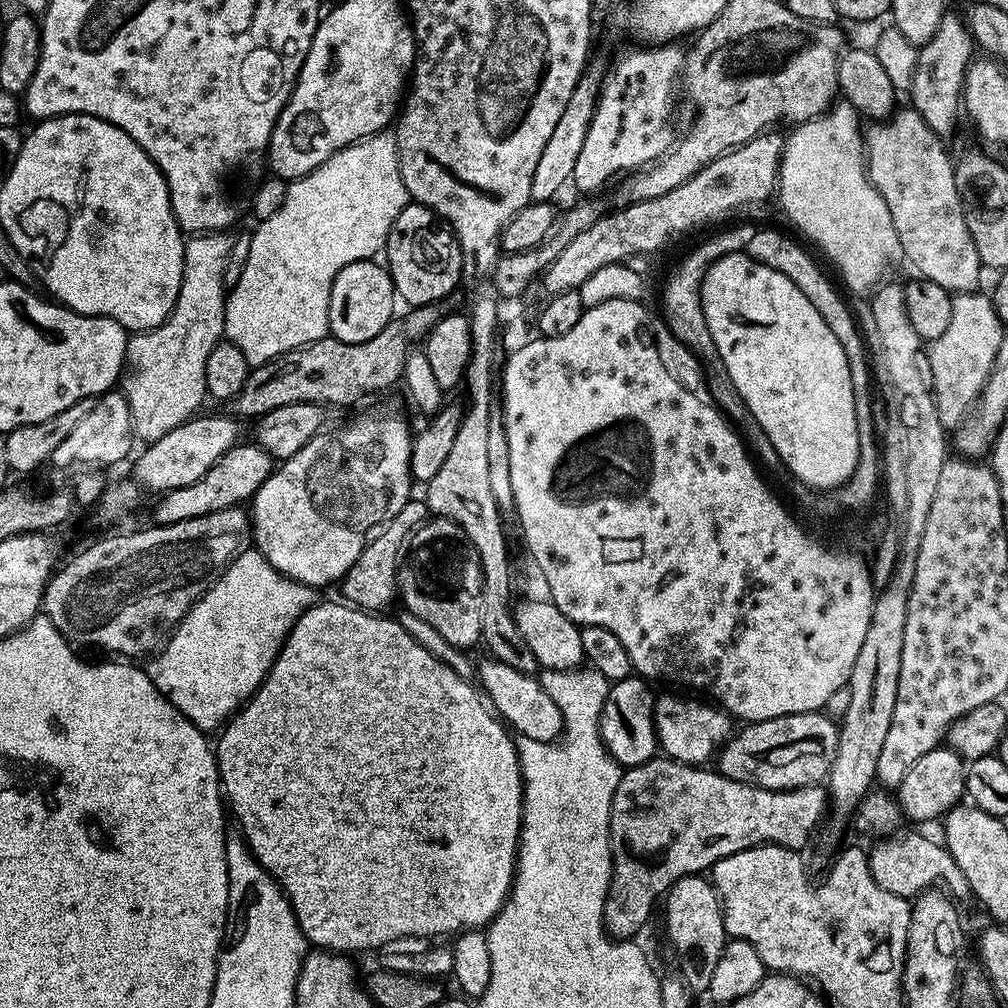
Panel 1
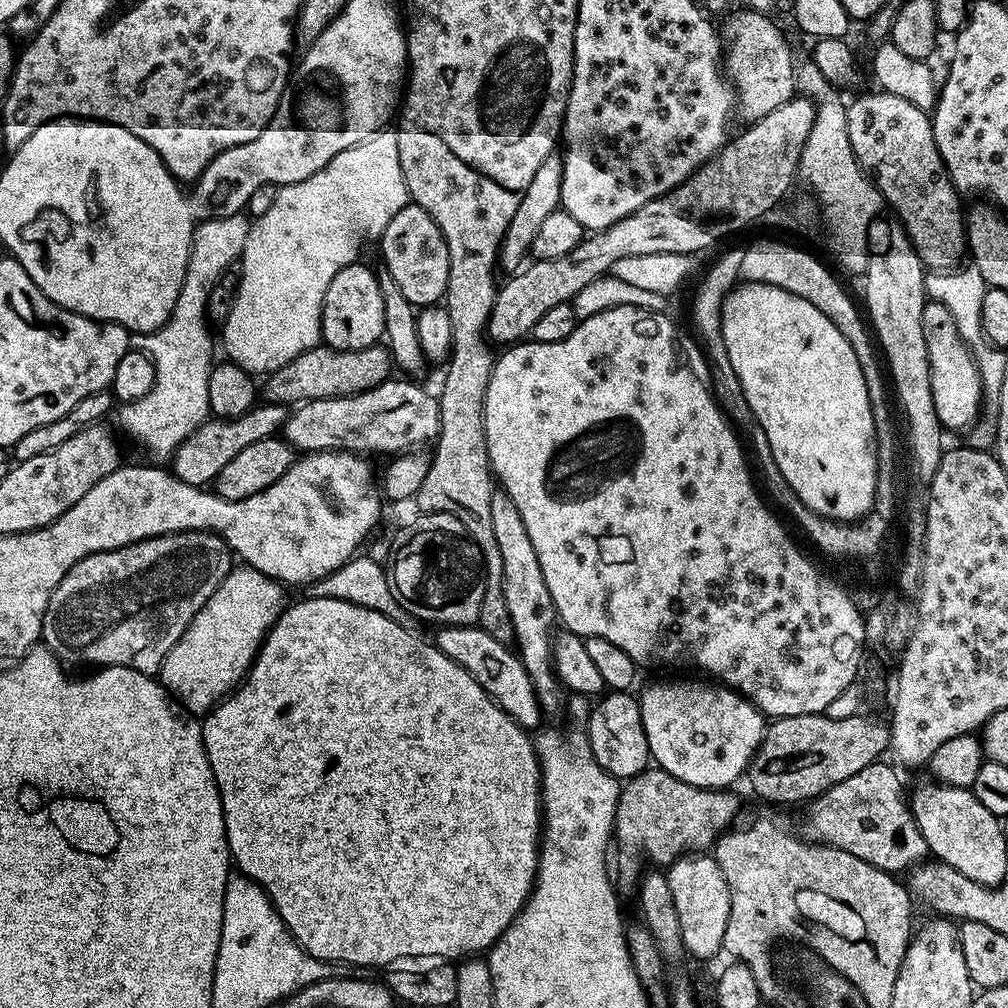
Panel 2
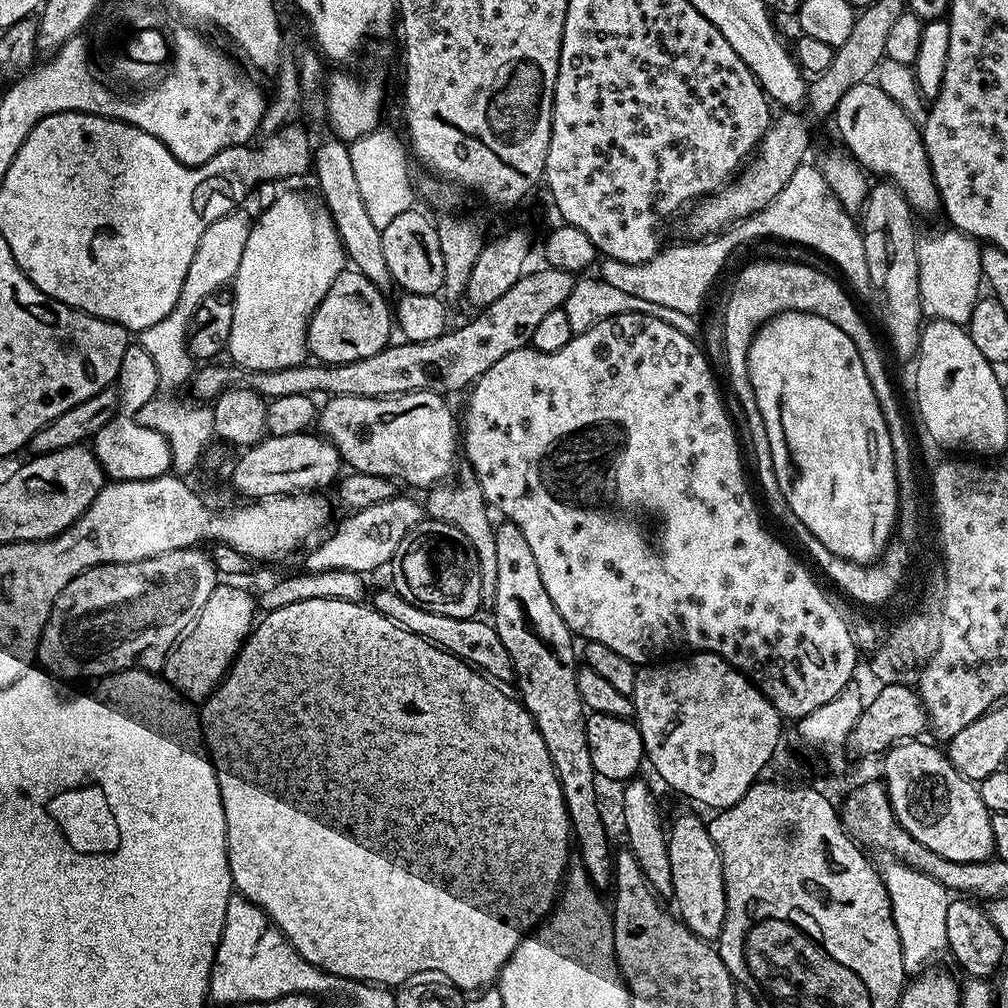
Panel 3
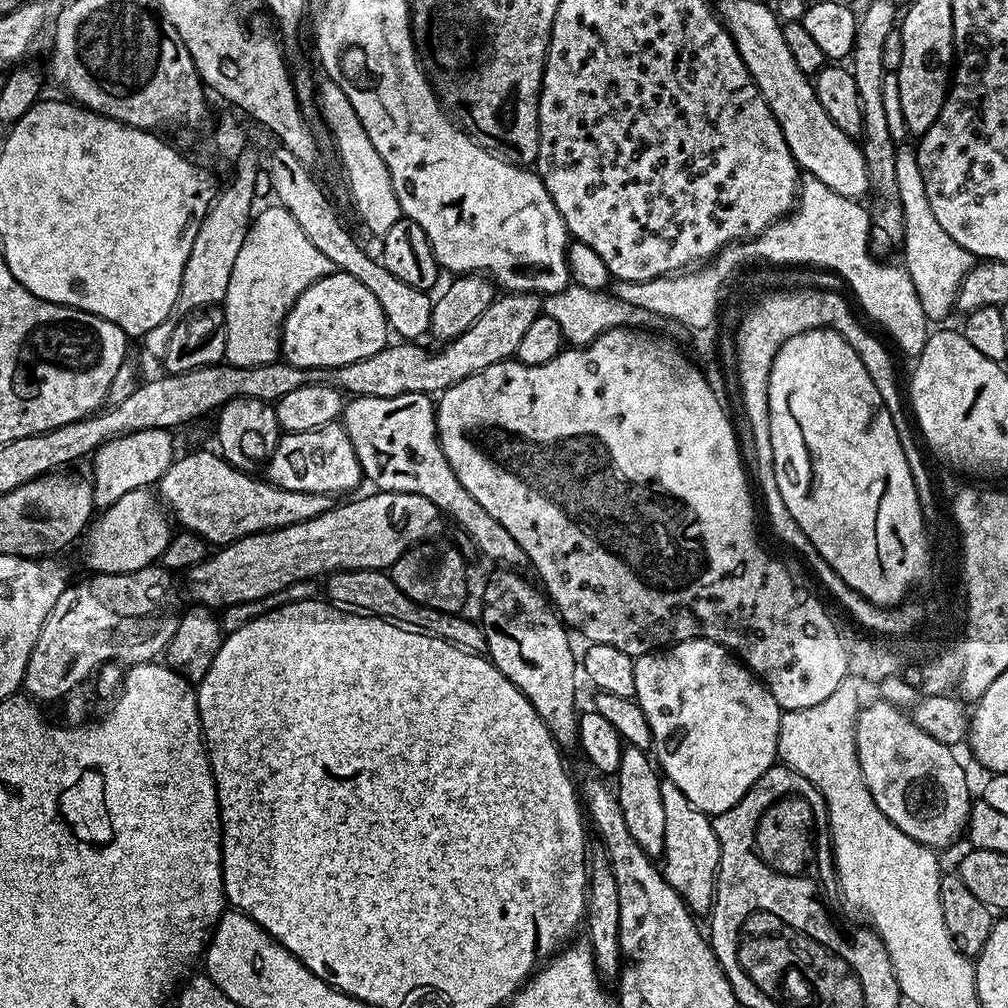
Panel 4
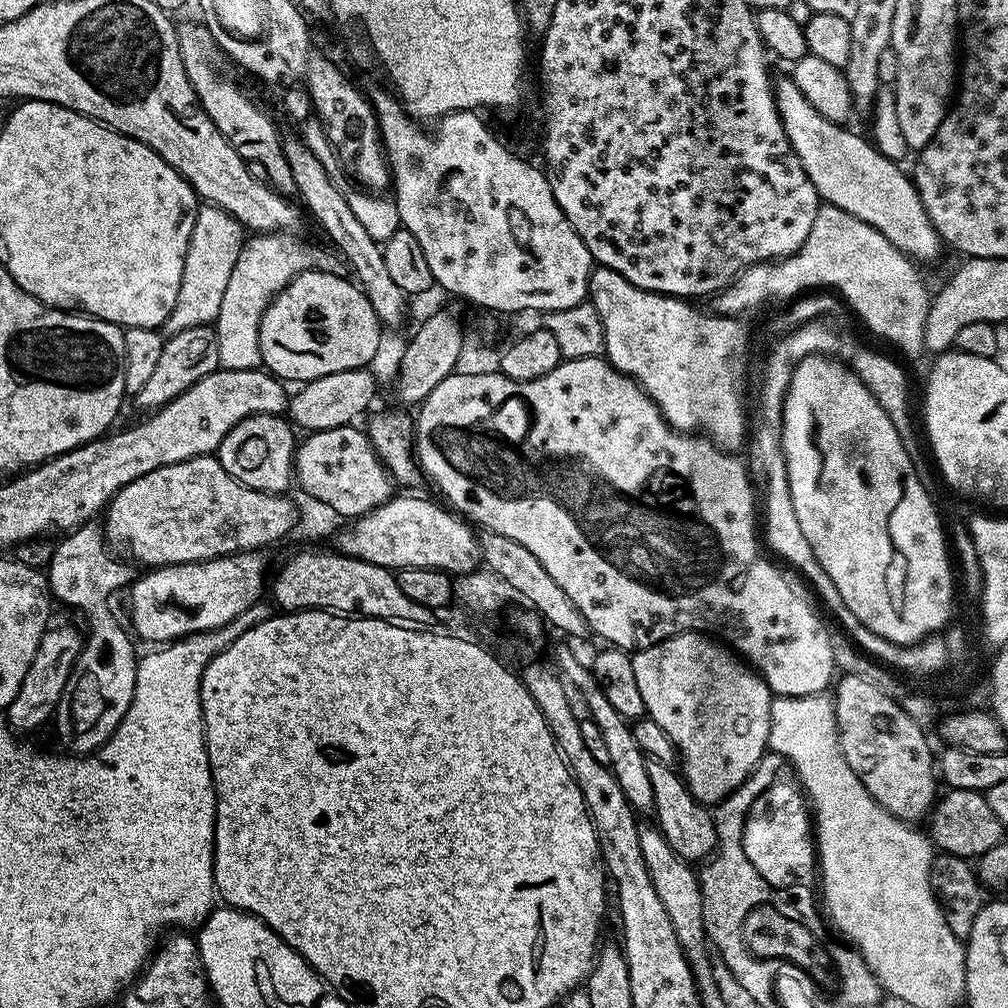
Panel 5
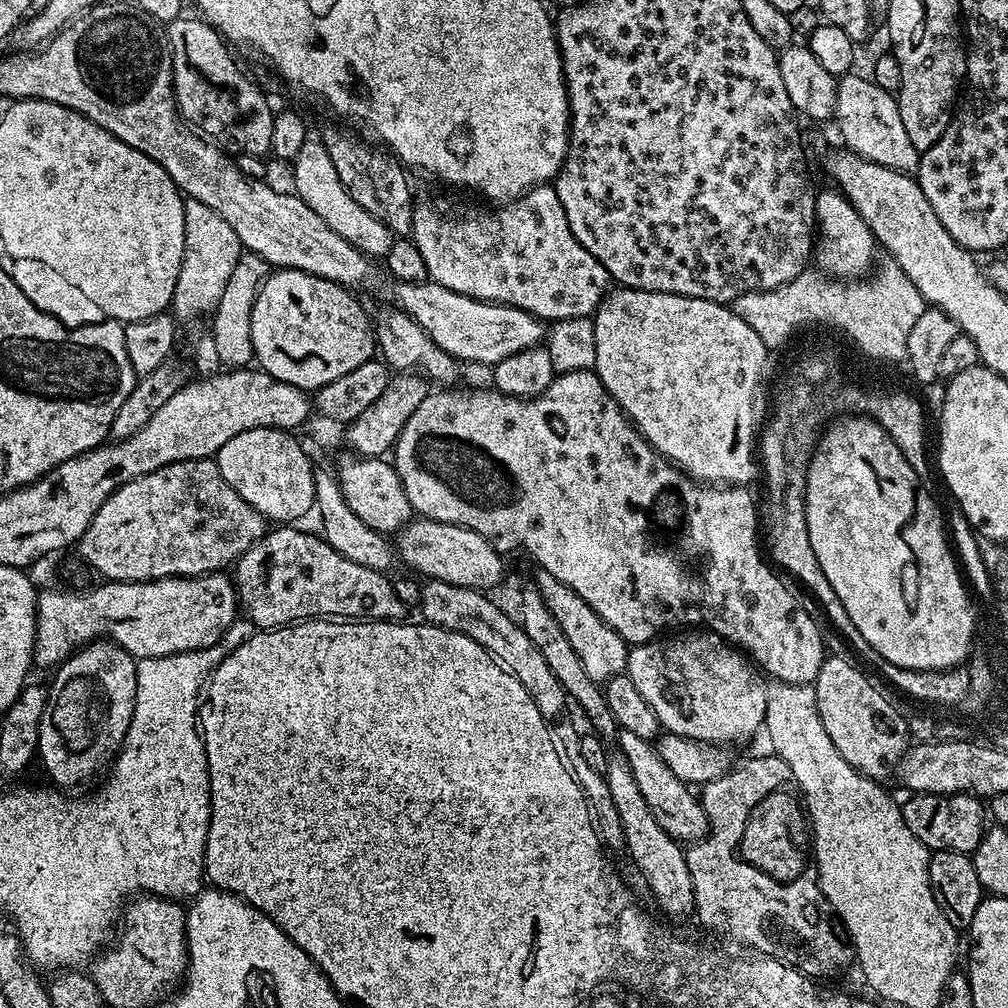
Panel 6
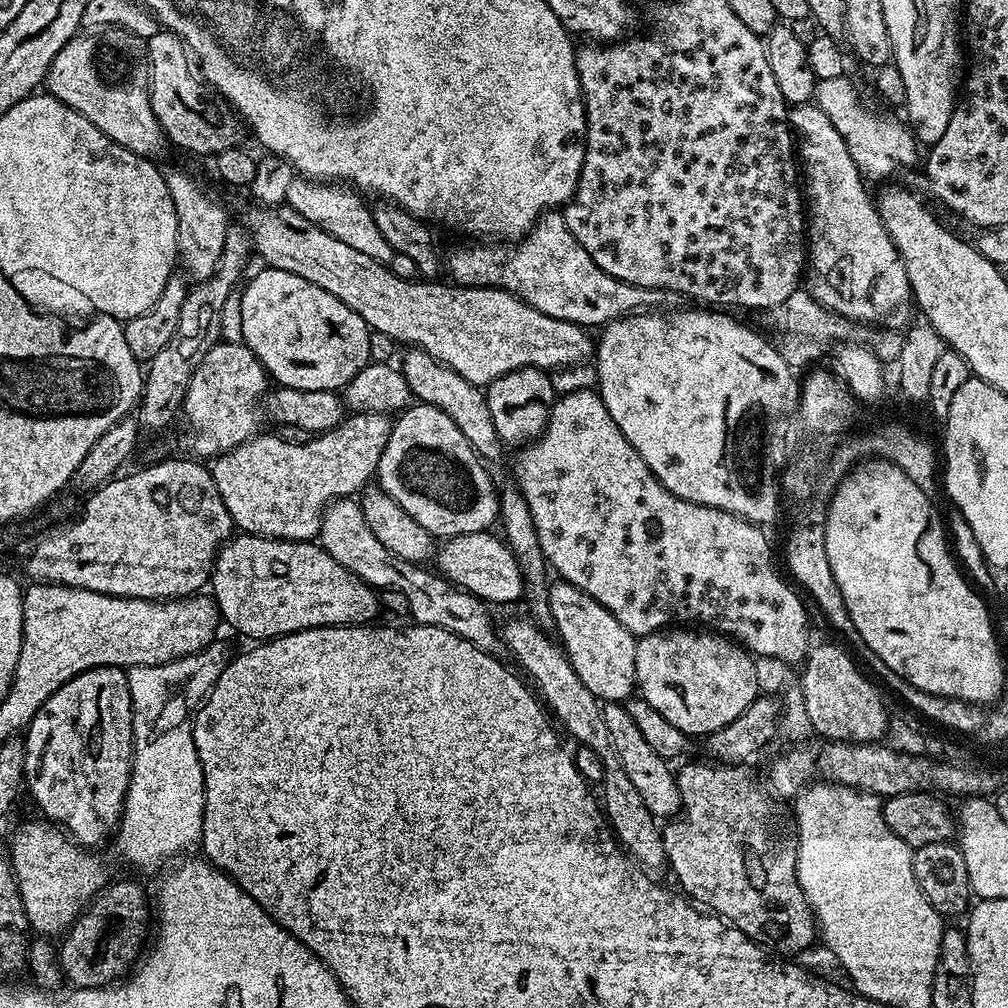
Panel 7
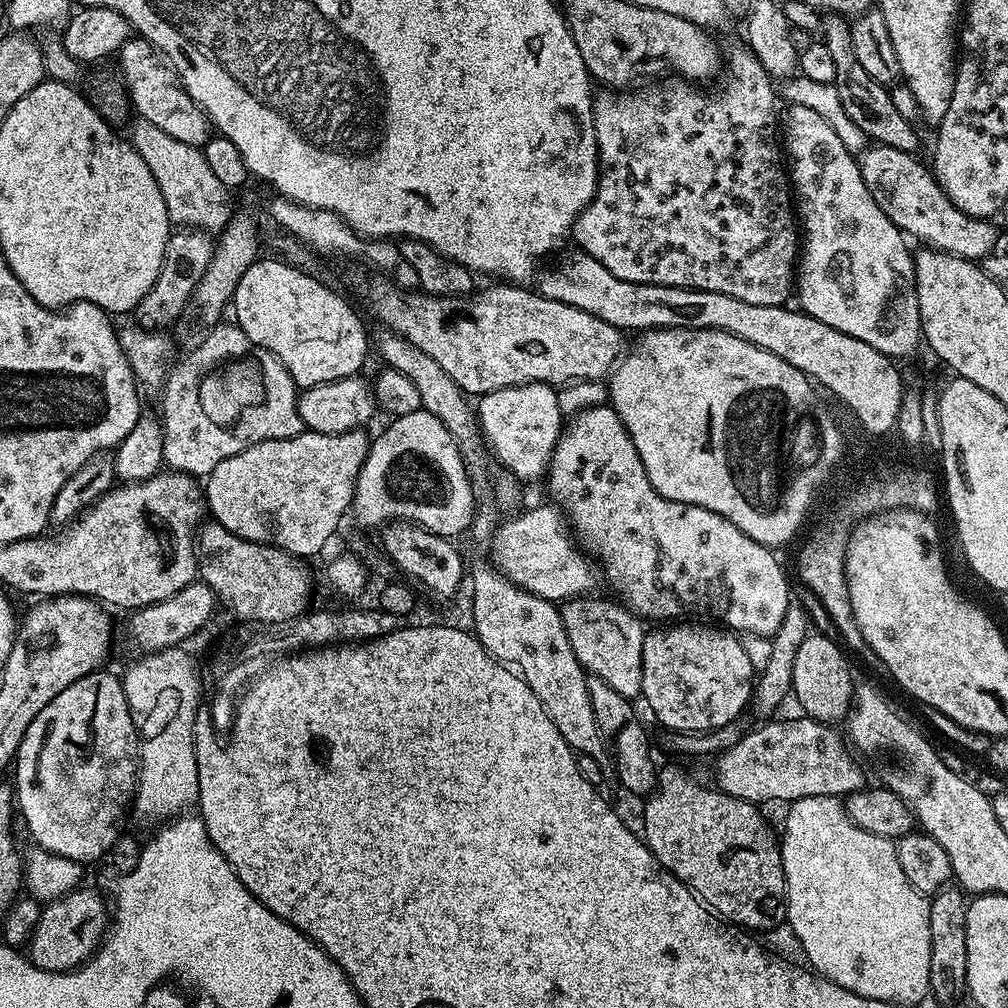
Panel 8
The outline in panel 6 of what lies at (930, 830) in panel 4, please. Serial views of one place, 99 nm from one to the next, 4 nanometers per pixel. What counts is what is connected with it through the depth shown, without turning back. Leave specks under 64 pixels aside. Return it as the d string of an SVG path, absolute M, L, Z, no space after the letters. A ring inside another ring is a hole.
M829 655L818 670L814 681L818 714L822 718L822 726L826 726L826 734L830 734L830 742L838 746L838 754L842 754L842 758L846 758L846 762L850 762L850 766L854 766L854 770L862 775L884 782L891 772L893 775L899 769L900 759L910 747L908 721L886 702L883 691L876 689L849 660L843 656Z

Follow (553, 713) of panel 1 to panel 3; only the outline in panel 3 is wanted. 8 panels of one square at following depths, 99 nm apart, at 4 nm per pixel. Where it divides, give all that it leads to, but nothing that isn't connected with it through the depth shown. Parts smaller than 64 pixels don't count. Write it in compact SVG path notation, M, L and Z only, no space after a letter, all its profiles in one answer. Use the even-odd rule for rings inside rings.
M384 586L381 592L370 596L370 606L378 614L390 618L398 626L410 630L410 634L418 634L424 640L445 648L464 663L472 665L478 672L496 682L511 681L514 673L510 654L506 654L506 646L502 646L502 638L498 638L496 628L487 619L480 620L476 616L470 618L446 618L446 614L430 614L430 610L422 610L410 602L406 602L399 594L392 591L391 587Z

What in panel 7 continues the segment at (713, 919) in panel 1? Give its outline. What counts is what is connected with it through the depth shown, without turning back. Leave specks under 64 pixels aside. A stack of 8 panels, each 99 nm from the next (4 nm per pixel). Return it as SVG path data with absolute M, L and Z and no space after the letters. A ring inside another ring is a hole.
M623 703L604 704L603 710L606 730L610 733L610 742L614 742L618 762L622 762L622 770L626 770L630 783L638 789L642 802L646 802L646 810L650 810L650 814L657 818L675 817L680 811L680 795L676 772L671 768L673 765L654 752Z

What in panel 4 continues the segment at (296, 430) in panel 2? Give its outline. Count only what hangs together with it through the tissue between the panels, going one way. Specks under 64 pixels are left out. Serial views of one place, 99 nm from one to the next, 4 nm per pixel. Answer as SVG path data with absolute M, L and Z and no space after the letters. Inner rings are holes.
M407 392L406 394L398 394L394 398L374 398L373 396L358 396L349 399L344 406L344 414L342 423L350 438L354 450L360 459L360 469L365 477L368 476L376 483L375 487L382 492L405 492L406 494L418 494L422 498L430 498L430 502L434 502L434 506L439 508L445 517L452 516L453 520L472 538L473 544L480 550L481 554L488 560L493 560L496 566L507 566L512 570L520 570L528 564L528 556L522 550L522 546L518 546L518 542L514 542L514 538L506 531L506 526L502 526L502 522L498 522L498 518L493 518L486 509L478 502L474 502L474 497L466 490L466 486L462 486L462 482L458 482L458 478L454 474L454 470L450 466L450 462L446 458L446 454L440 445L440 436L436 433L436 404L433 397L427 392Z

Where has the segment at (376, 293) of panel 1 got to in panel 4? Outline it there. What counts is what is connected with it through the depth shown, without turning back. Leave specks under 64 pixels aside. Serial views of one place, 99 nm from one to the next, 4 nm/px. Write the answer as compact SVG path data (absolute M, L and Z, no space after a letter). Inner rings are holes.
M333 270L330 275L310 285L294 302L280 333L280 351L287 363L299 368L341 368L350 362L358 362L358 358L378 354L389 340L388 320L382 314L382 306L378 306L378 298L374 298L374 294L370 294L370 290L366 290L358 278Z

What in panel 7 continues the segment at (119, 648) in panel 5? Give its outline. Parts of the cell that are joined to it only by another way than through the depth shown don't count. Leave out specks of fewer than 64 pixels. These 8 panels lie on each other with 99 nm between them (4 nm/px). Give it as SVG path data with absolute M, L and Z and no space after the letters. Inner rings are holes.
M110 666L91 668L82 674L78 674L70 682L63 684L63 686L40 707L32 723L28 725L23 741L24 753L26 754L24 783L26 785L26 792L32 795L33 802L40 807L41 813L39 812L39 815L43 817L45 821L59 826L81 846L96 846L92 844L102 843L107 836L109 839L109 837L115 833L120 822L120 816L124 813L124 799L128 793L128 783L132 777L132 753L134 751L134 745L132 743L132 699L130 698L127 671L122 668L111 668Z

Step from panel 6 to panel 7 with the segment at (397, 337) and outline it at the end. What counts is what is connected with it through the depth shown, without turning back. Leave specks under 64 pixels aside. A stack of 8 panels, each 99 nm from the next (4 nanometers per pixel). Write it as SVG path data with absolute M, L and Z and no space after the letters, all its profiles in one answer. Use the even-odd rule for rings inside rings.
M412 346L405 352L408 353L405 354L404 361L399 361L398 367L404 373L406 386L412 391L413 397L421 404L442 409L462 430L462 434L468 439L481 461L489 460L492 464L498 463L503 458L506 448L498 430L494 430L494 418L490 418L490 406L485 389L466 382L462 374L450 370L450 366L426 354L426 350Z

